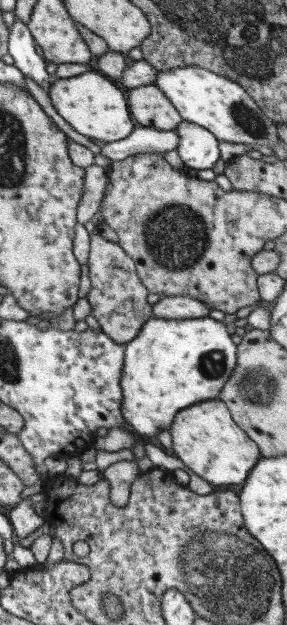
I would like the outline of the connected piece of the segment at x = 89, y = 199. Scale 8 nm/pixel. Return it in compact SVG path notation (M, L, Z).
M95 164L85 169L85 177L83 177L84 193L77 209L77 222L85 224L99 210L107 182L109 182L108 174L109 168L101 168L101 166Z

